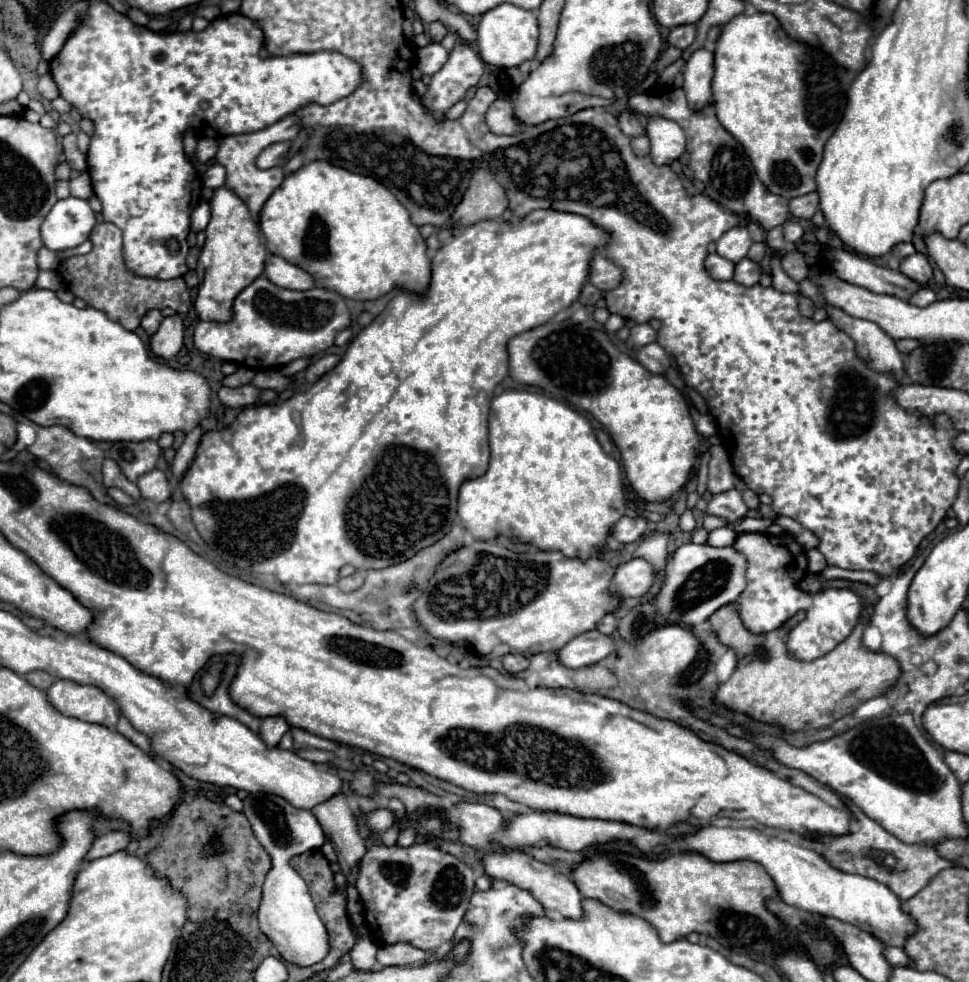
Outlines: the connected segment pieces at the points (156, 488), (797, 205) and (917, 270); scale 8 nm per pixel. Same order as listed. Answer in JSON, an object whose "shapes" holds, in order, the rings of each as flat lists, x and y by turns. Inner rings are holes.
{"shapes":[[[152,469,150,473,144,473,136,485,140,489,140,495,152,503,164,503,170,499,170,485,160,469]],[[808,193,796,199,790,199,790,215,796,219,812,219,812,215,818,211,818,195]],[[914,253,914,255,906,257,900,265,900,271,920,285,926,285,934,275,934,269,932,269,928,257,922,253]]]}

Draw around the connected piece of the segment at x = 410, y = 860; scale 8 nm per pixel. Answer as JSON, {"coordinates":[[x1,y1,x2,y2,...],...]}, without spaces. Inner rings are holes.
{"coordinates":[[428,843,412,847,374,845,362,859,356,889,360,893,366,923,384,943,410,943,424,951,436,951,454,939,468,901,474,893,476,873,460,859]]}

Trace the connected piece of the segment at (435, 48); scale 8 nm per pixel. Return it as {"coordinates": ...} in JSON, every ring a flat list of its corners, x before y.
{"coordinates":[[430,43,422,49,416,49,416,67,424,75,434,75,446,63,446,49,440,43]]}

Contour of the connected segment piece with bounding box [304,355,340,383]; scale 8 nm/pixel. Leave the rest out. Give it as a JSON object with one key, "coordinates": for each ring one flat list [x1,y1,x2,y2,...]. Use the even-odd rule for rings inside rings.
{"coordinates":[[324,355,324,357,316,359,314,363,310,363,310,365,306,367,304,379,306,379,308,383,318,381,318,377,322,377,324,373,328,373,328,371,338,363,338,361,340,361,340,355]]}

